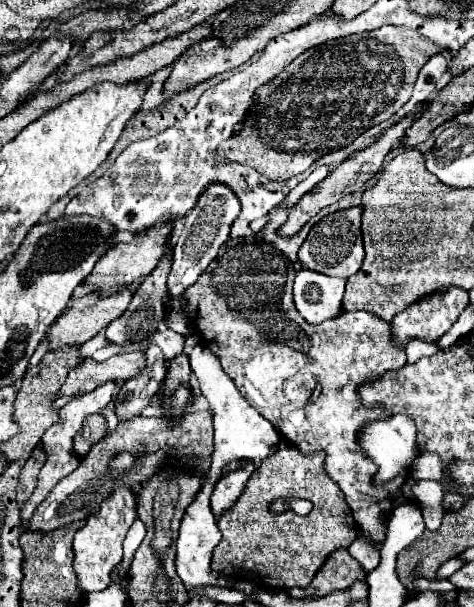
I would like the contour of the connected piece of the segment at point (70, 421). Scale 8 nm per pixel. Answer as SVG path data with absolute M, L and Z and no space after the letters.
M107 381L103 383L101 387L97 387L95 391L89 391L89 393L83 393L79 397L73 397L65 407L59 409L59 421L55 425L51 425L47 429L47 433L43 435L43 449L47 453L47 461L39 473L39 483L37 483L37 489L33 491L33 495L27 499L25 503L25 509L21 511L21 521L27 523L27 519L31 519L31 511L35 511L35 507L49 495L49 491L59 483L59 479L63 479L65 475L69 475L71 471L75 471L75 467L79 467L81 459L79 455L75 455L71 443L73 443L73 437L75 433L81 429L81 423L87 415L91 413L101 413L101 409L113 399L113 391L115 391L115 381Z

